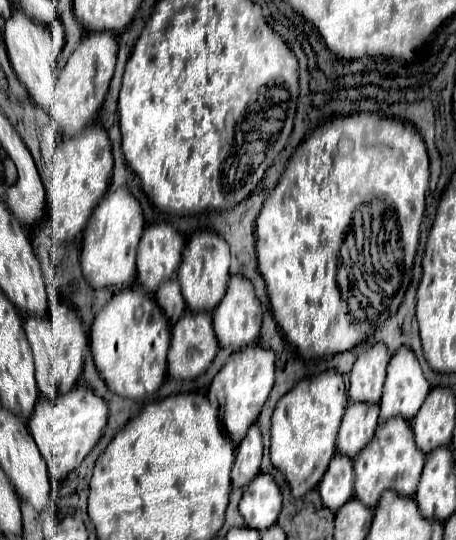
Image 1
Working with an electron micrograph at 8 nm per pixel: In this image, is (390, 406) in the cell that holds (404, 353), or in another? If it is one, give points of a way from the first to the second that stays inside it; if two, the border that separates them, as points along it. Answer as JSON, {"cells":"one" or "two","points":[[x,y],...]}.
{"cells":"one","points":[[393,380]]}

